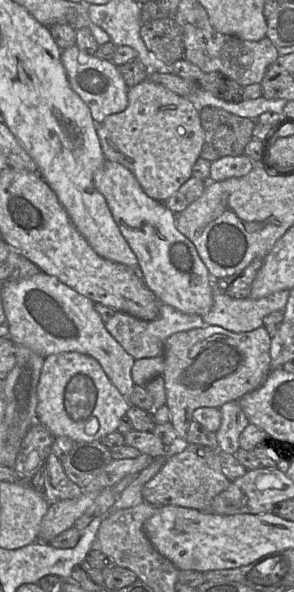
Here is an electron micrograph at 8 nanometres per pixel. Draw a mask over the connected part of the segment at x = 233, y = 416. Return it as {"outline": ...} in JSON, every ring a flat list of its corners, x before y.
{"outline":[[239,400,225,403,220,408,221,425,216,432,218,450,235,454,239,447,239,436,249,424,249,421,242,411]]}

